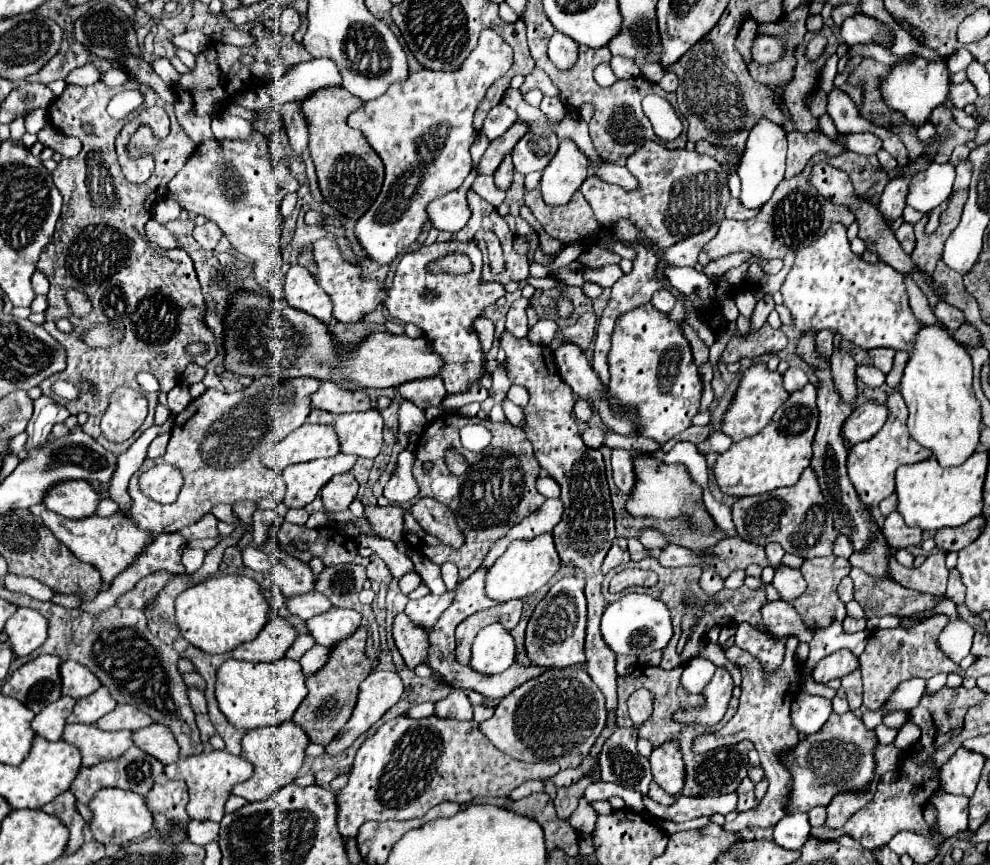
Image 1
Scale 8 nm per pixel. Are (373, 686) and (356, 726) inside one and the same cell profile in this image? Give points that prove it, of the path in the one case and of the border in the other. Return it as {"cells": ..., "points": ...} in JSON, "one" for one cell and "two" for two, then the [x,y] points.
{"cells":"one","points":[[364,706]]}

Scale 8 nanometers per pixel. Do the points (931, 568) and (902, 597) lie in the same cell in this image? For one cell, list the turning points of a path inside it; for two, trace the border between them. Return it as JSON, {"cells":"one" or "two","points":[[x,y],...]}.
{"cells":"two","points":[[888,577],[905,588],[931,594],[934,597],[945,598]]}

